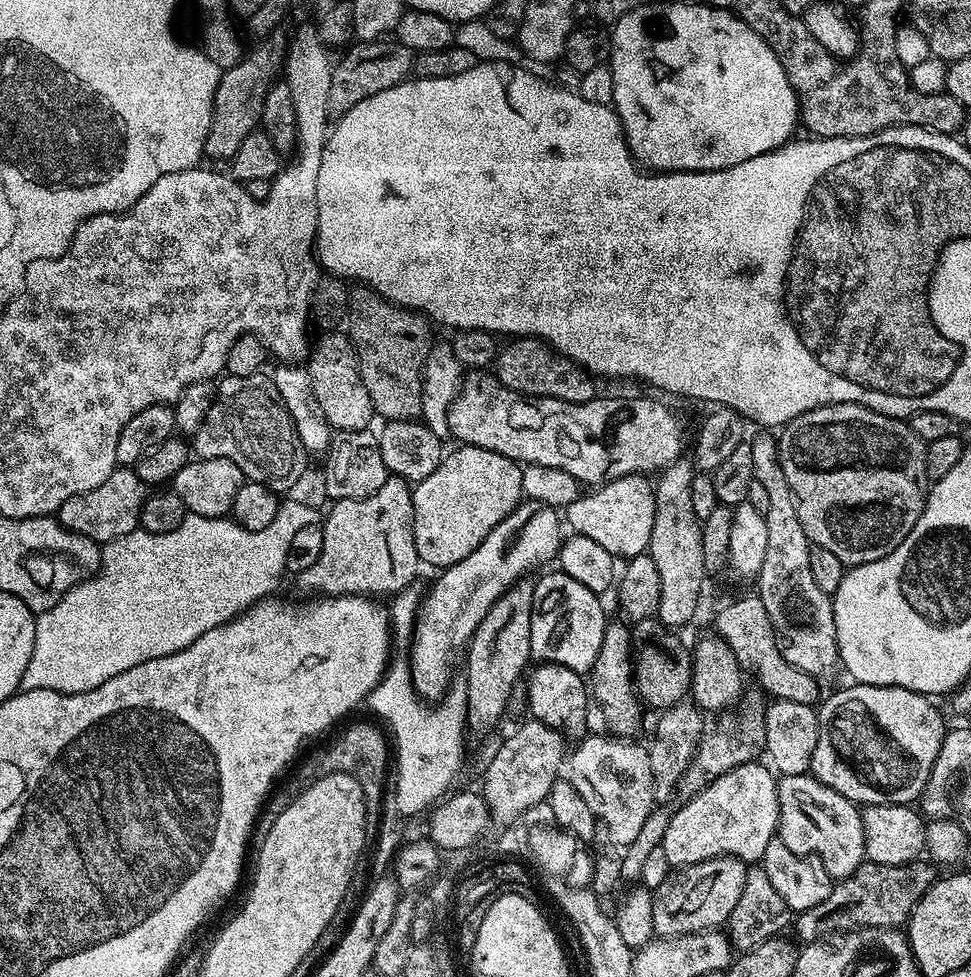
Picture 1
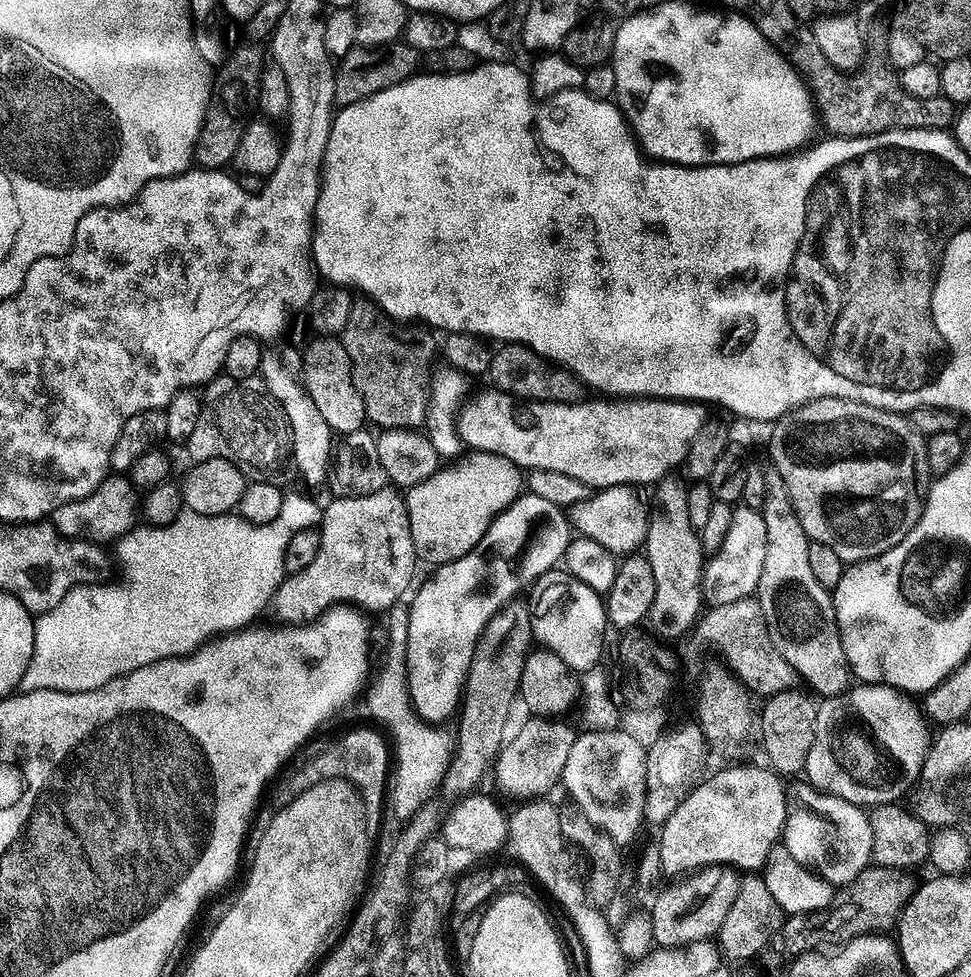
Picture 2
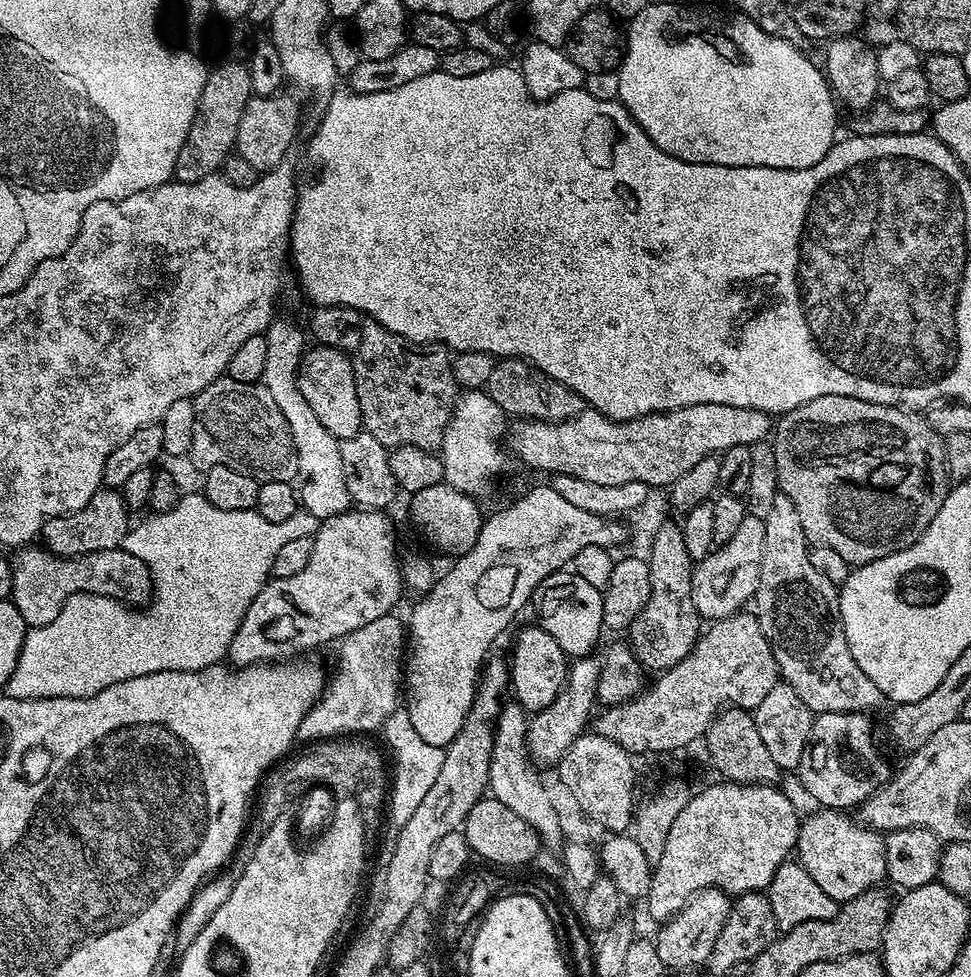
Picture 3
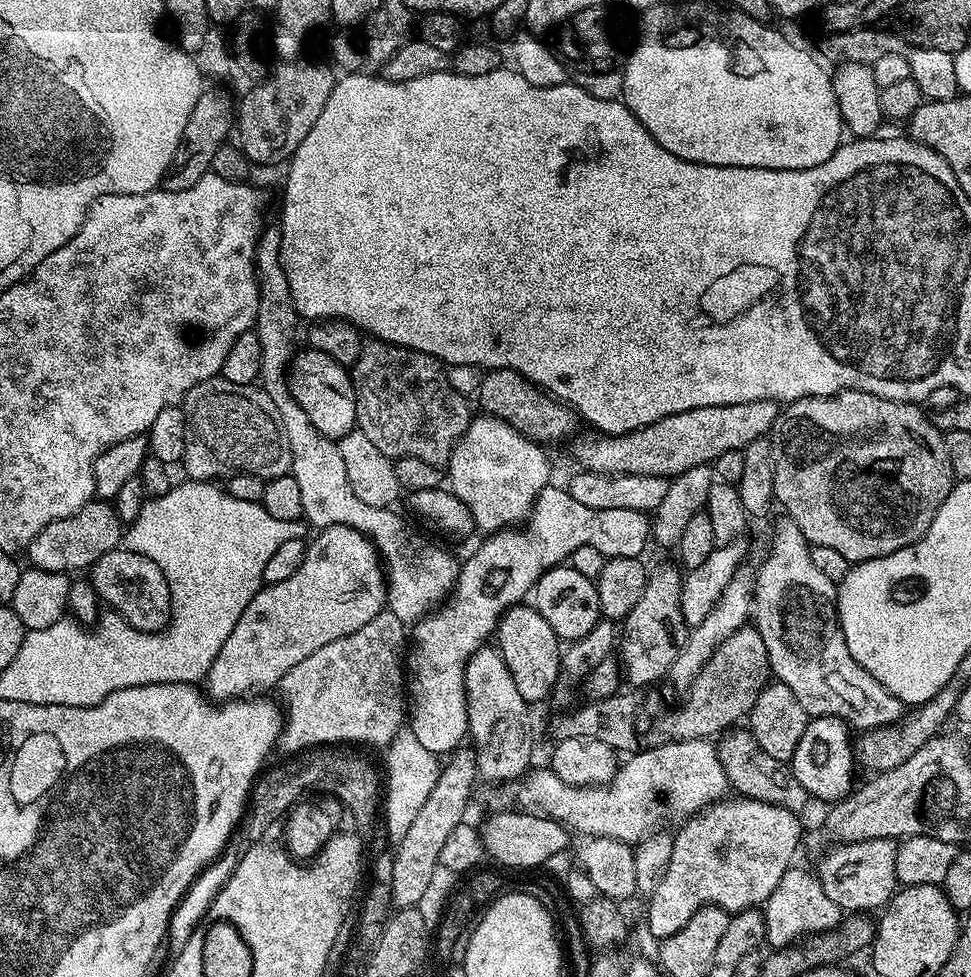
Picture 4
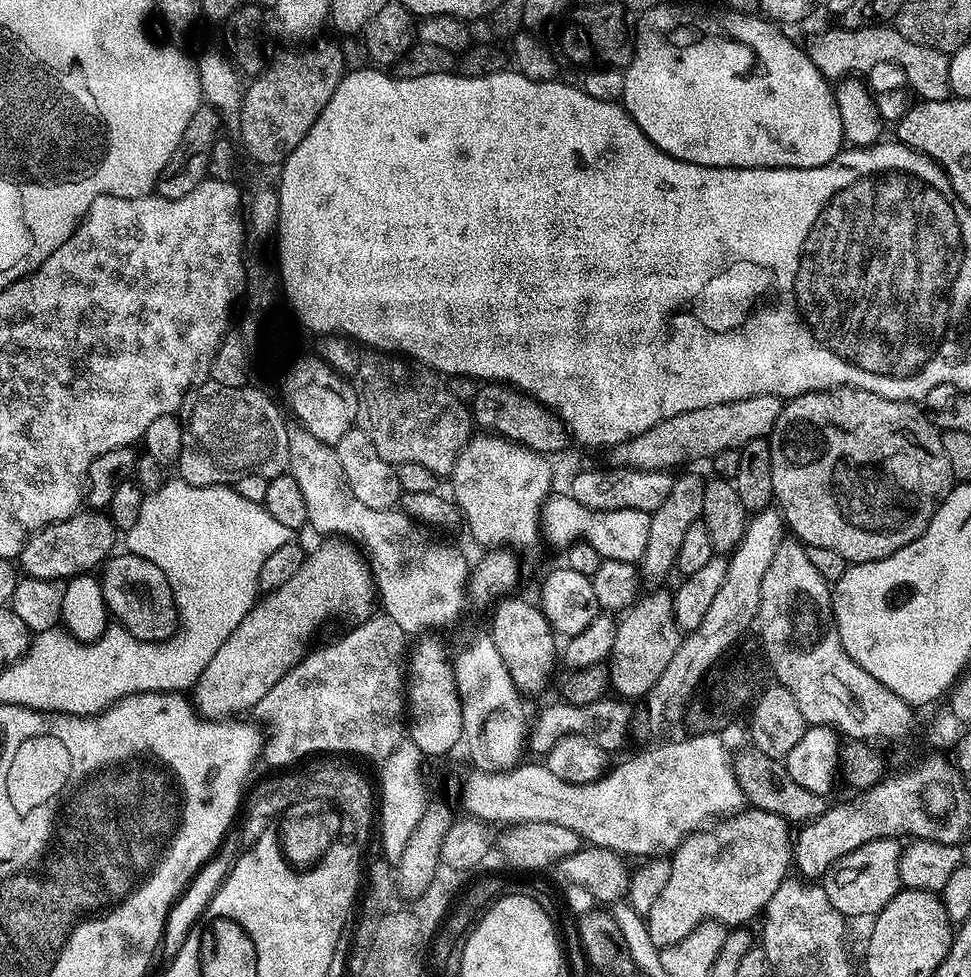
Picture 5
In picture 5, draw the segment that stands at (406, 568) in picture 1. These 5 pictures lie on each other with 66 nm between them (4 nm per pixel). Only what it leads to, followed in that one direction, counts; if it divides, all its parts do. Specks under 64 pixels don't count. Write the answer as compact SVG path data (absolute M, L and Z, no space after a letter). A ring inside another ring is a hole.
M329 539L321 548L316 548L313 552L311 549L302 570L298 570L298 574L294 574L294 578L290 578L286 586L257 599L246 618L238 622L238 630L234 630L234 634L230 634L230 638L222 642L222 647L214 653L214 658L210 658L206 670L202 670L195 688L191 689L191 703L205 720L227 720L244 714L240 712L251 713L256 704L262 702L262 694L266 694L266 690L277 684L289 668L301 659L304 652L302 646L311 636L315 624L346 612L367 613L371 604L374 604L372 574L361 553L351 543Z

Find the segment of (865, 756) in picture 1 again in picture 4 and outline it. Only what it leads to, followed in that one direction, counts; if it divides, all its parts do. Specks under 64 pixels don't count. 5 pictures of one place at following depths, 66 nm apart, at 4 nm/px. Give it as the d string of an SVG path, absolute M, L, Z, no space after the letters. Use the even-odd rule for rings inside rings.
M833 716L809 719L802 734L802 742L798 742L798 750L794 750L790 761L791 774L794 778L798 778L802 790L806 790L813 801L845 800L854 791L852 771L857 771L857 768L854 736L848 725Z

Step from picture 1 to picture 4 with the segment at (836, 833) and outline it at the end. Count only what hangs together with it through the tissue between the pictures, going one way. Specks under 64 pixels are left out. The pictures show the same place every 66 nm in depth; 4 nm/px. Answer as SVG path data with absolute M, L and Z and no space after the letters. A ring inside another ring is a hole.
M867 840L857 844L836 844L833 852L828 852L820 860L820 885L822 890L837 904L841 910L848 914L868 914L871 908L880 910L898 891L896 879L896 845L894 840Z

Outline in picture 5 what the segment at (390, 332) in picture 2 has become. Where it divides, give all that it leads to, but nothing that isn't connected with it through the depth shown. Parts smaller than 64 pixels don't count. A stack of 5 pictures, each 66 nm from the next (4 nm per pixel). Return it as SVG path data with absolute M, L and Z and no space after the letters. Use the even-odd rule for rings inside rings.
M372 354L369 360L368 357L361 359L360 369L354 377L354 387L358 398L356 424L363 432L370 434L378 454L382 454L386 462L395 465L418 462L418 466L426 466L426 470L438 478L451 477L462 450L473 435L474 421L469 405L454 398L447 383L437 373L431 368L413 366L396 354Z

